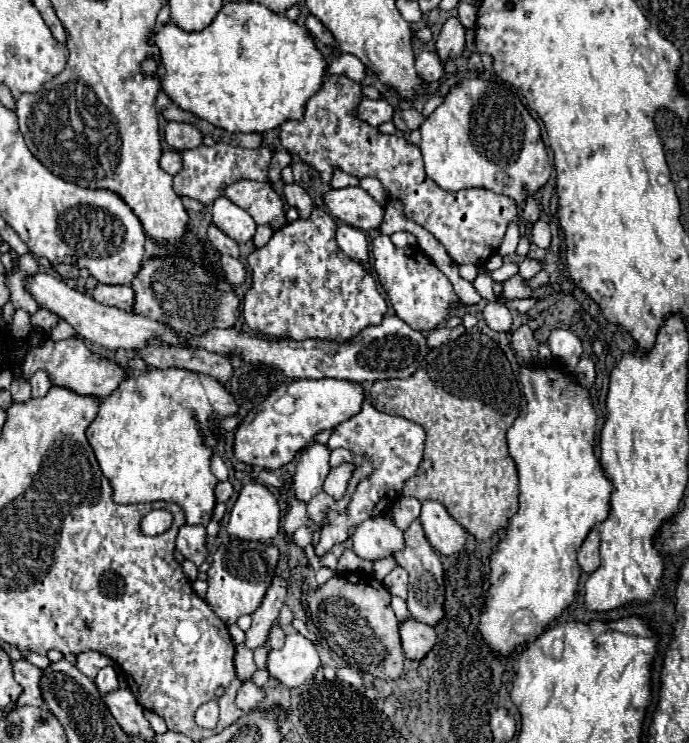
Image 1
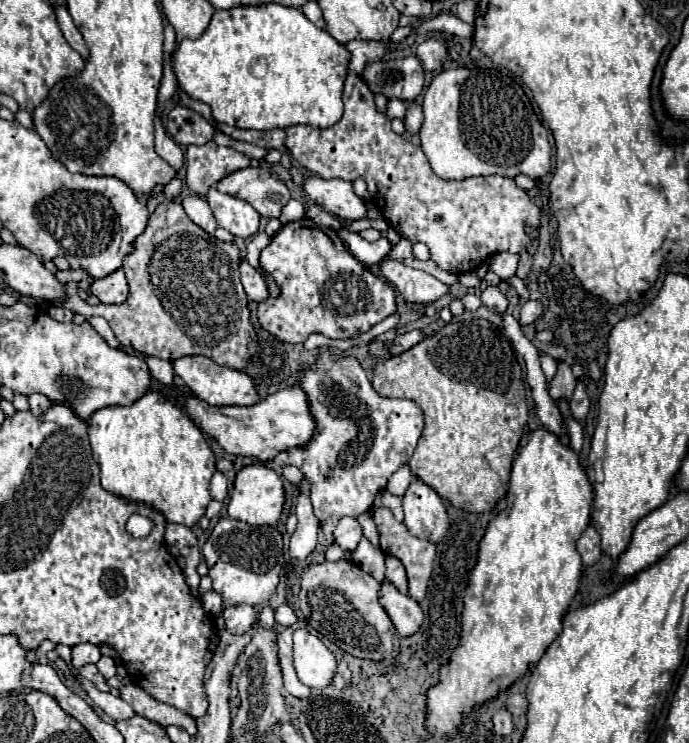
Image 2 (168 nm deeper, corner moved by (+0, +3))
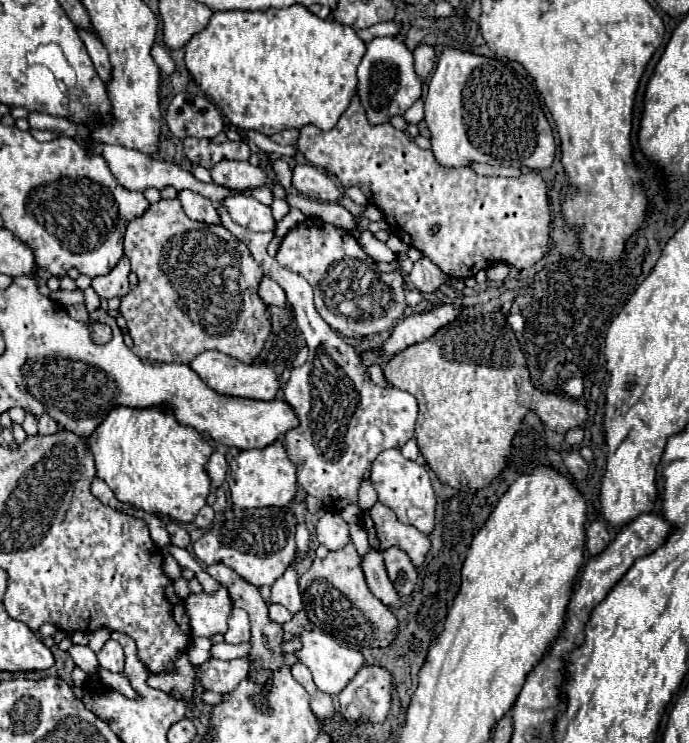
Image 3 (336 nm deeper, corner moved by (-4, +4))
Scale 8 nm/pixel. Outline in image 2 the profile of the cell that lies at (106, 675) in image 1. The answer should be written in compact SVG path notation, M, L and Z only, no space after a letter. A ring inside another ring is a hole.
M101 656L101 660L97 662L97 668L99 668L99 672L101 672L105 678L113 678L113 676L117 674L115 662L113 662L113 658L109 658L109 656Z

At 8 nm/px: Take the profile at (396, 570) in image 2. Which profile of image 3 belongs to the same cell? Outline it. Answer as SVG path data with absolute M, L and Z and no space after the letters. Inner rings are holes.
M389 547L383 551L383 557L385 557L387 575L393 583L393 587L397 589L397 593L409 595L417 581L417 569L415 569L413 561L409 559L409 555L405 551L401 551L399 547Z

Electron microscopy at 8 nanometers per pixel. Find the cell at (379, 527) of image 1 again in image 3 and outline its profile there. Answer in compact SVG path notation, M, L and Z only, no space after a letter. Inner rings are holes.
M325 513L315 527L315 537L321 545L325 545L327 549L335 551L341 549L349 543L349 527L347 523L339 517L339 513Z

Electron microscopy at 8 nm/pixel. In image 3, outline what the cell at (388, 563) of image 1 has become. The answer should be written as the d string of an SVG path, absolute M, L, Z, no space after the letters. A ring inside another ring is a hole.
M345 505L345 507L339 511L339 515L341 515L347 523L357 523L357 521L361 519L363 511L361 511L357 505Z

